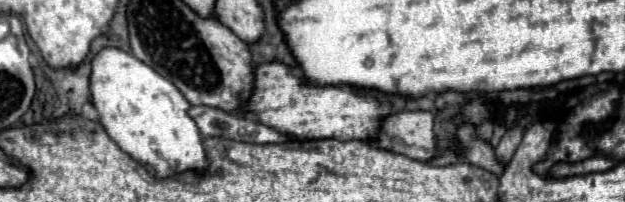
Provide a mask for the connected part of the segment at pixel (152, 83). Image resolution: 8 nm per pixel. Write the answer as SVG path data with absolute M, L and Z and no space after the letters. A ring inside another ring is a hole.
M101 48L95 54L91 60L91 102L109 138L137 162L151 166L161 178L175 174L175 170L207 168L203 136L187 116L187 106L191 104L173 82L133 54L121 48Z

